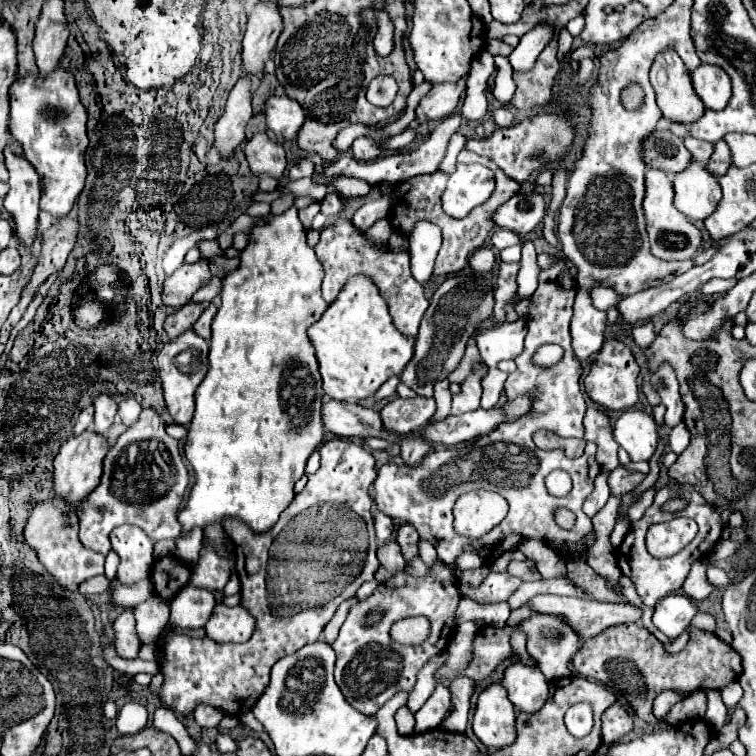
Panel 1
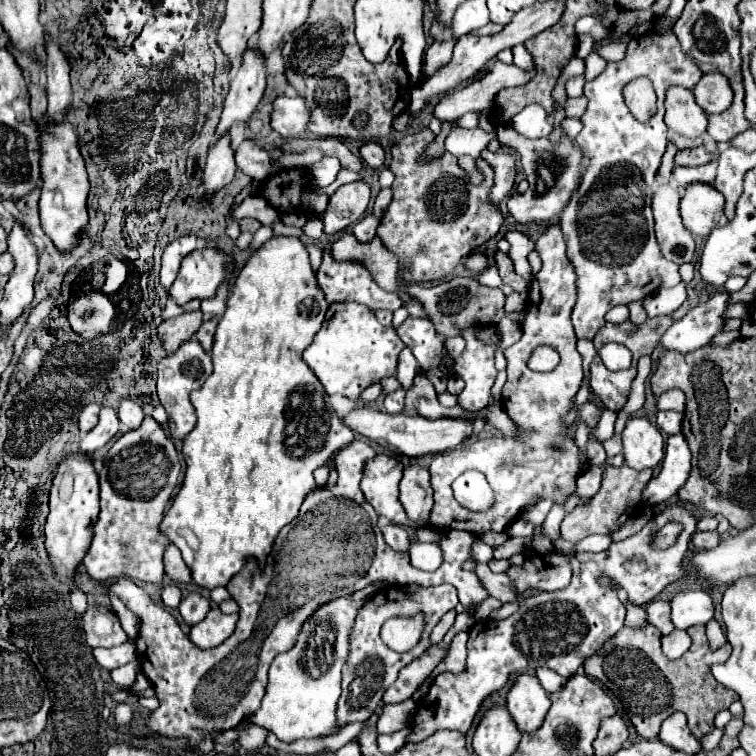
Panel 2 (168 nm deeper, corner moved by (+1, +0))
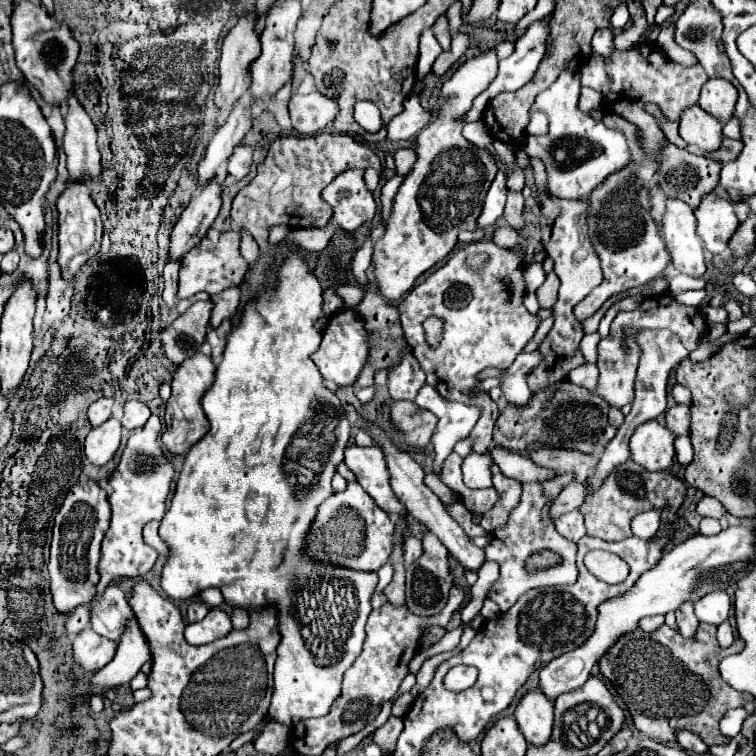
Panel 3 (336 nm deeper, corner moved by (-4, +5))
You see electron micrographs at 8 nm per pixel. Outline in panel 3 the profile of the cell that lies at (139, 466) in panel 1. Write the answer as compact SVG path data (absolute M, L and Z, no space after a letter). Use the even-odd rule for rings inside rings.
M151 415L147 425L135 435L131 435L127 447L123 449L119 467L109 481L109 485L113 487L113 493L109 497L113 517L111 517L111 527L105 533L103 543L101 543L101 561L99 561L101 581L97 583L99 595L107 589L113 577L143 577L157 561L157 551L145 545L141 529L151 519L159 519L159 521L163 519L165 499L167 499L171 477L173 477L173 467L159 447L161 429L163 425L161 425L159 415Z

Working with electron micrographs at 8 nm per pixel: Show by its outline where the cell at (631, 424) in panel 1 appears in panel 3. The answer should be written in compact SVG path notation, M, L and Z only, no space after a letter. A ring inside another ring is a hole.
M659 421L643 423L631 437L631 459L647 471L665 471L673 465L675 435Z

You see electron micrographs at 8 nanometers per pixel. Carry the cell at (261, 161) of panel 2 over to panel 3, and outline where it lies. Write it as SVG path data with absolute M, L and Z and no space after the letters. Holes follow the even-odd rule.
M237 145L231 159L229 159L229 165L227 165L227 173L235 179L235 181L241 181L249 169L251 169L251 157L253 157L253 149L247 147L247 145Z

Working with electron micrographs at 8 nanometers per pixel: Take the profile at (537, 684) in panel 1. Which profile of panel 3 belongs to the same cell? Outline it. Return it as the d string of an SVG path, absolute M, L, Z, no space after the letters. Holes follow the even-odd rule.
M541 689L529 691L515 709L515 719L529 745L541 747L549 741L553 731L553 711L551 701L541 693Z

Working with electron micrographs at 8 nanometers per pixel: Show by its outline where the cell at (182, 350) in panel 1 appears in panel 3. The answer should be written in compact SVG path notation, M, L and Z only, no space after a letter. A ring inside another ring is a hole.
M195 353L193 357L187 357L175 371L171 381L173 391L169 401L165 403L165 431L161 435L161 443L165 451L169 451L171 455L185 455L209 431L209 421L201 409L201 399L205 391L213 385L213 381L215 381L215 365L211 357L203 353Z

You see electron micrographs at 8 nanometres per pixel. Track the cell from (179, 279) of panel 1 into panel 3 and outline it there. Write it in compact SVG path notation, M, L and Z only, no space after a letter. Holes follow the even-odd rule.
M227 231L217 241L211 241L205 237L195 249L191 249L181 261L177 297L189 299L199 291L207 291L209 295L217 295L229 287L239 287L243 281L243 275L249 269L247 261L239 253L239 243L241 243L241 233Z

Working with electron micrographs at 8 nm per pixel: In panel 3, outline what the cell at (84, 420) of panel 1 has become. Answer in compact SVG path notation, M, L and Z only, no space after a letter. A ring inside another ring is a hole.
M103 397L103 399L95 401L95 403L89 407L89 421L91 421L91 425L93 425L93 427L99 427L101 423L105 423L105 421L111 417L111 413L113 413L111 409L113 409L113 399Z

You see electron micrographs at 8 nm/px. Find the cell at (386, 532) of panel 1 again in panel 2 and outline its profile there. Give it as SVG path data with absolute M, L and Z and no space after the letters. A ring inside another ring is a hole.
M388 524L388 526L382 528L382 534L384 534L386 544L388 544L392 550L408 550L410 542L408 542L408 532L406 532L406 528L396 526L396 524Z

